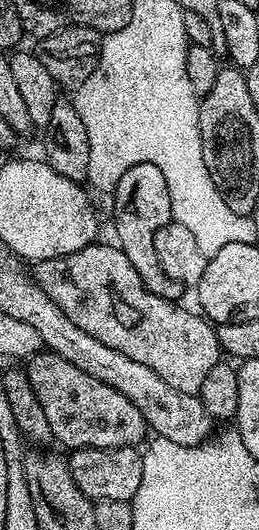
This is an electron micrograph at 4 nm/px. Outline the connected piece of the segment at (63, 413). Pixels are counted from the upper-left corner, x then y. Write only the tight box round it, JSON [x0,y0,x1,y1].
[24,351,147,449]

